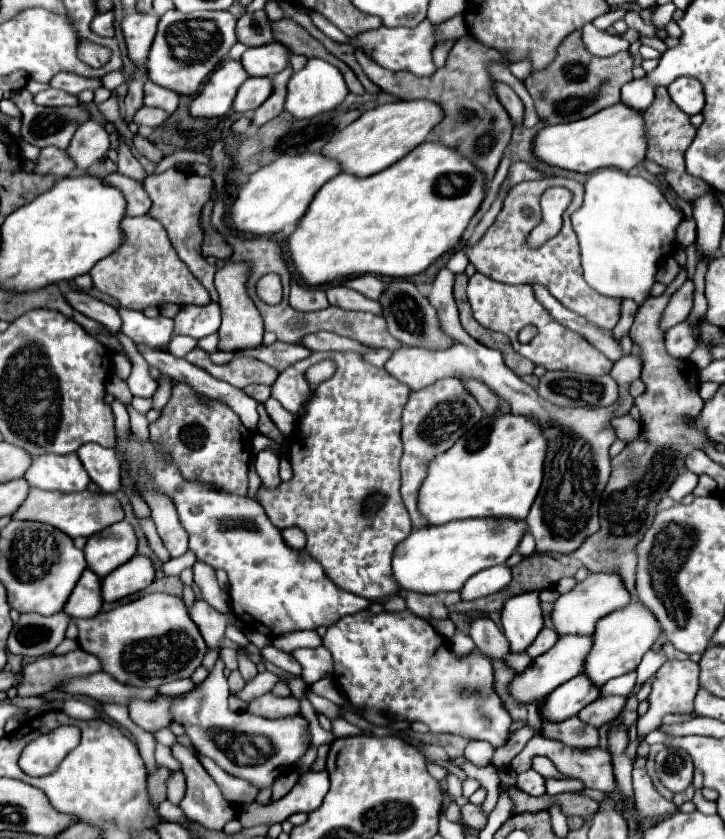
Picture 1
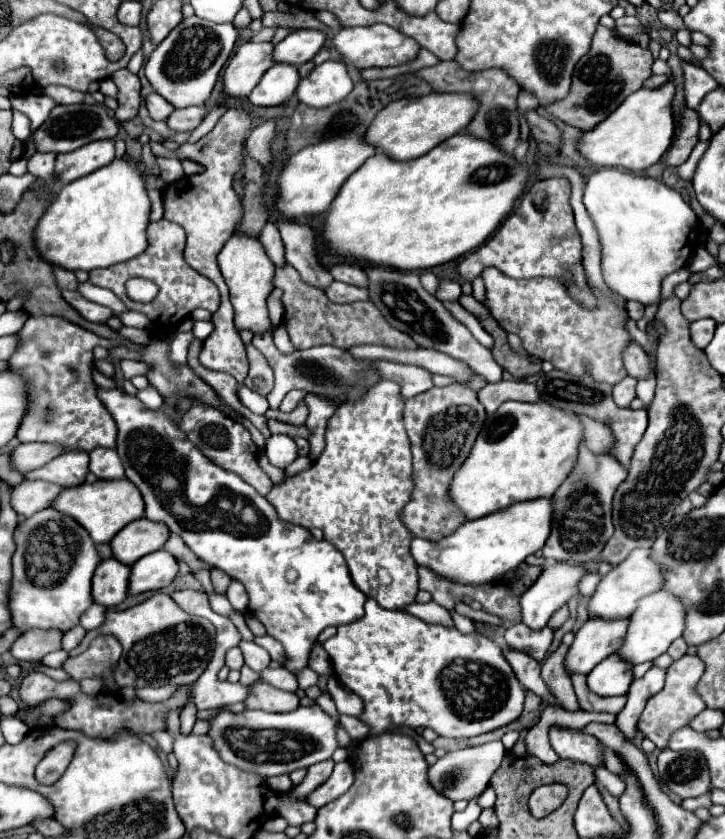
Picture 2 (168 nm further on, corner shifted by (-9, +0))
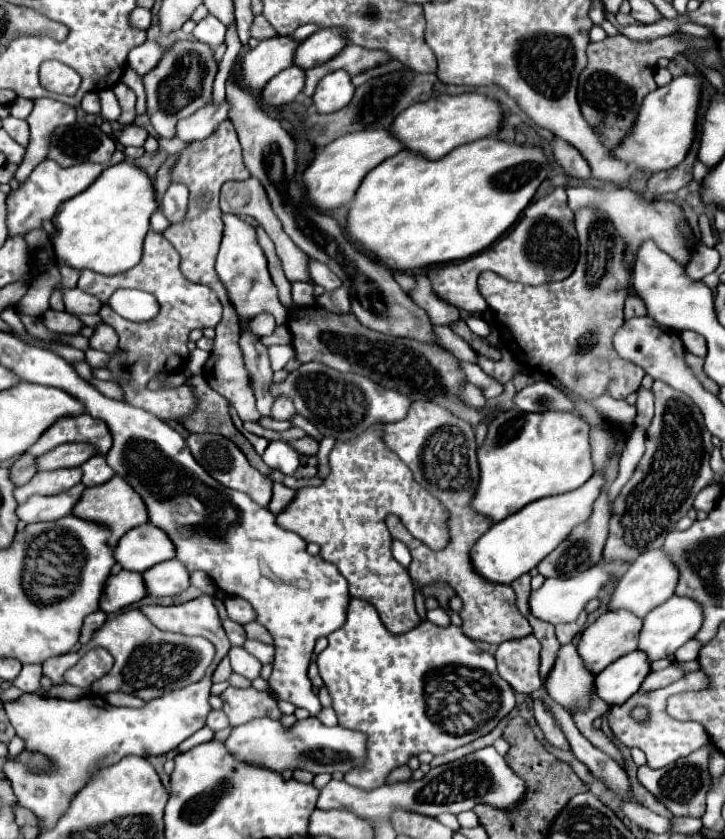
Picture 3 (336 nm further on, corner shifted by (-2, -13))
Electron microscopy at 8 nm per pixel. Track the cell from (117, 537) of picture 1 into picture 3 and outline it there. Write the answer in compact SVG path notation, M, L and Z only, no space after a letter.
M151 523L139 525L127 531L117 547L115 547L115 561L127 569L143 573L149 567L169 561L175 557L175 547L169 537Z

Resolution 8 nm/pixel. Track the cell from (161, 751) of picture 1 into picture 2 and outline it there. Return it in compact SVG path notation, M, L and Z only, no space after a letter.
M156 732L156 734L152 734L154 738L156 738L156 742L160 744L160 748L166 752L166 754L170 754L172 752L172 744L174 744L174 736L170 734L170 732Z

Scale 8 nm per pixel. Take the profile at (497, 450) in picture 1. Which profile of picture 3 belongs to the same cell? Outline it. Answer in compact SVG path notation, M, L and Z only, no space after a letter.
M511 409L499 413L489 423L487 437L477 449L477 461L479 485L469 505L497 523L521 511L531 501L561 495L587 483L593 475L589 425L577 413L515 413L515 409Z

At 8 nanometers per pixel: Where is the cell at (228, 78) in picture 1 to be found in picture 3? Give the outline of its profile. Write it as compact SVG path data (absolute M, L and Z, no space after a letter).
M281 35L261 41L255 49L245 53L239 63L241 85L245 89L251 89L253 93L259 93L271 77L293 65L293 51L297 49L297 45L299 43L291 37Z

